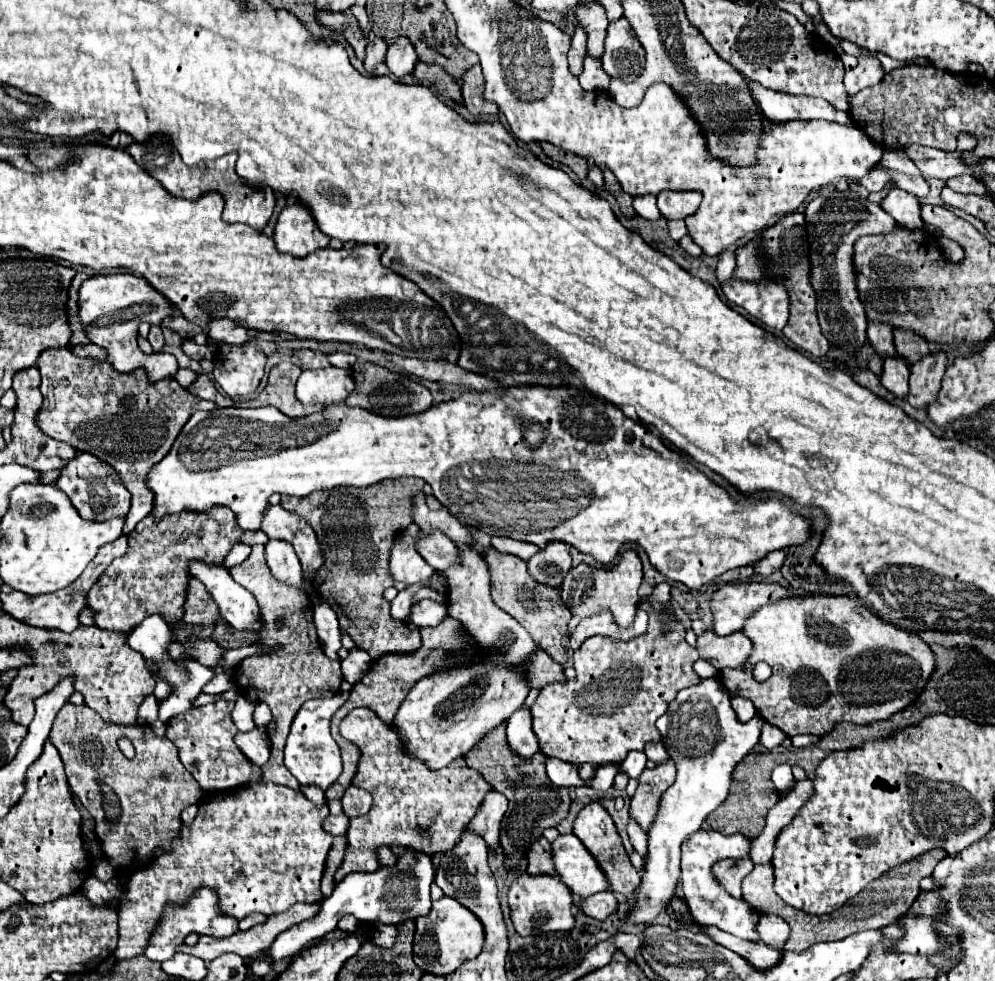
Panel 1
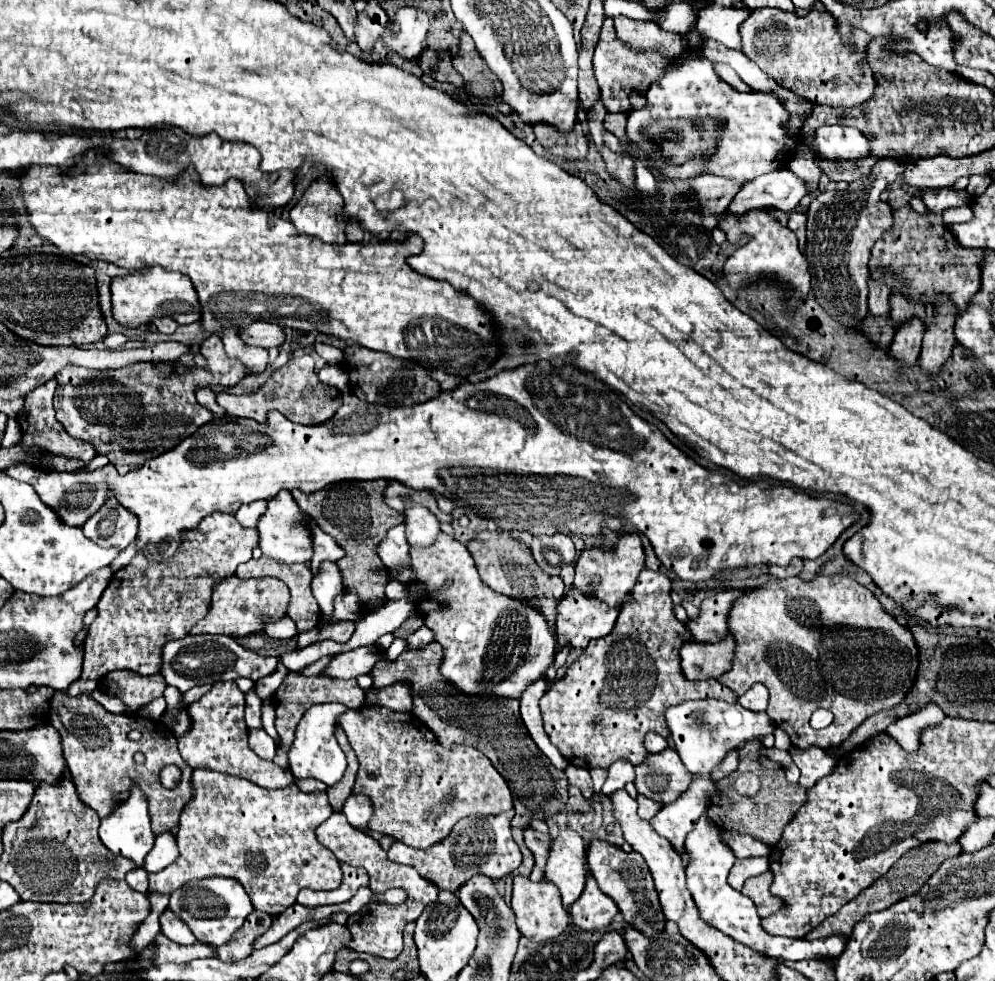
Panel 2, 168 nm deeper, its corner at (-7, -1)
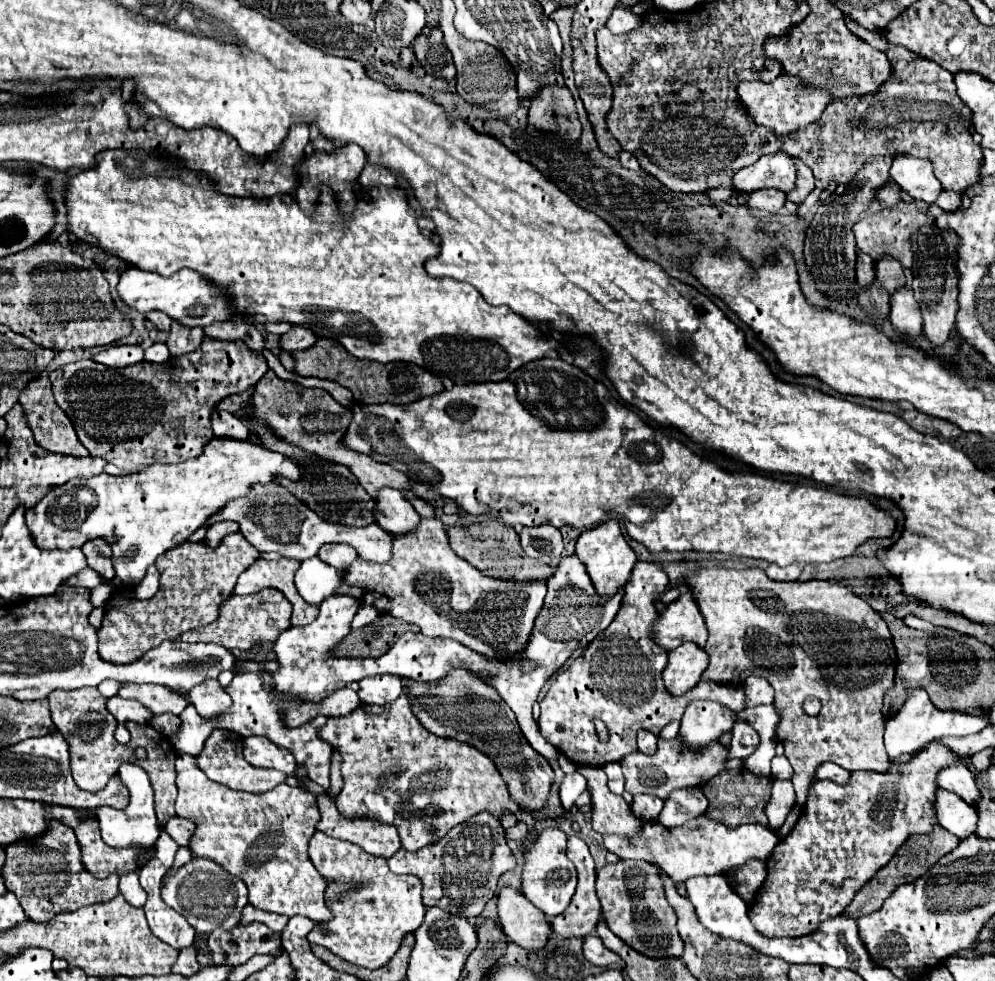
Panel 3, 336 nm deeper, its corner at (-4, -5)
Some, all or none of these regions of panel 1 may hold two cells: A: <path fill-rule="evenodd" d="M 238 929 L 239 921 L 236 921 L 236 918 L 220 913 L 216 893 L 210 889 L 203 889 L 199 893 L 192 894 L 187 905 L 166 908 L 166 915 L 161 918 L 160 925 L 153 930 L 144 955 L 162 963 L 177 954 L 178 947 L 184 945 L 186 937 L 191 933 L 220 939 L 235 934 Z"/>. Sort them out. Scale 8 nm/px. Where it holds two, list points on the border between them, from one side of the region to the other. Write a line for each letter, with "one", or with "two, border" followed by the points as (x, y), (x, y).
A: one

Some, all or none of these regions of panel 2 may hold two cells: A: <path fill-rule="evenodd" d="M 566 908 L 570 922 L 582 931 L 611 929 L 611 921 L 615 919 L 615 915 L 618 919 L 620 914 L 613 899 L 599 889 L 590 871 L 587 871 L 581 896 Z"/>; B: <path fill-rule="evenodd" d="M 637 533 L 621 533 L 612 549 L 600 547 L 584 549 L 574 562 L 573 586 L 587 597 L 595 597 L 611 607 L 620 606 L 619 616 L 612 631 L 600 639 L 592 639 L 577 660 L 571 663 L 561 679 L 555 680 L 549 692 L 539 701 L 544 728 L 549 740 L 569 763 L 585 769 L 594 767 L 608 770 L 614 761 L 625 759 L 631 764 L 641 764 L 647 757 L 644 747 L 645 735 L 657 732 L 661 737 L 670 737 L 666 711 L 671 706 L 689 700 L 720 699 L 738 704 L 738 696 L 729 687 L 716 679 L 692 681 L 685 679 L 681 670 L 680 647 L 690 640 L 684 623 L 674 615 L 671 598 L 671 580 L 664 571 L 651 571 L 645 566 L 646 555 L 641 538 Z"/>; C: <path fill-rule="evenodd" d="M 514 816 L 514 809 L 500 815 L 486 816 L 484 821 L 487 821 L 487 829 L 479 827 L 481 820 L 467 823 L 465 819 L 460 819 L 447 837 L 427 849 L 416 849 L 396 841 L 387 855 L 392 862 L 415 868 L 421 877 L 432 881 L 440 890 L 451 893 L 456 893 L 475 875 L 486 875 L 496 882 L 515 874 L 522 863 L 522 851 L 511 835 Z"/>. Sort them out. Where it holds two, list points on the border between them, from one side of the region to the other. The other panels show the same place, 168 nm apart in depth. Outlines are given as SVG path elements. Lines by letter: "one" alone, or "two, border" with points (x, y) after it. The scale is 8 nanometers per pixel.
A: one
B: two, border (645, 568), (640, 571), (636, 581), (630, 588), (629, 594), (631, 597), (619, 605)
C: one

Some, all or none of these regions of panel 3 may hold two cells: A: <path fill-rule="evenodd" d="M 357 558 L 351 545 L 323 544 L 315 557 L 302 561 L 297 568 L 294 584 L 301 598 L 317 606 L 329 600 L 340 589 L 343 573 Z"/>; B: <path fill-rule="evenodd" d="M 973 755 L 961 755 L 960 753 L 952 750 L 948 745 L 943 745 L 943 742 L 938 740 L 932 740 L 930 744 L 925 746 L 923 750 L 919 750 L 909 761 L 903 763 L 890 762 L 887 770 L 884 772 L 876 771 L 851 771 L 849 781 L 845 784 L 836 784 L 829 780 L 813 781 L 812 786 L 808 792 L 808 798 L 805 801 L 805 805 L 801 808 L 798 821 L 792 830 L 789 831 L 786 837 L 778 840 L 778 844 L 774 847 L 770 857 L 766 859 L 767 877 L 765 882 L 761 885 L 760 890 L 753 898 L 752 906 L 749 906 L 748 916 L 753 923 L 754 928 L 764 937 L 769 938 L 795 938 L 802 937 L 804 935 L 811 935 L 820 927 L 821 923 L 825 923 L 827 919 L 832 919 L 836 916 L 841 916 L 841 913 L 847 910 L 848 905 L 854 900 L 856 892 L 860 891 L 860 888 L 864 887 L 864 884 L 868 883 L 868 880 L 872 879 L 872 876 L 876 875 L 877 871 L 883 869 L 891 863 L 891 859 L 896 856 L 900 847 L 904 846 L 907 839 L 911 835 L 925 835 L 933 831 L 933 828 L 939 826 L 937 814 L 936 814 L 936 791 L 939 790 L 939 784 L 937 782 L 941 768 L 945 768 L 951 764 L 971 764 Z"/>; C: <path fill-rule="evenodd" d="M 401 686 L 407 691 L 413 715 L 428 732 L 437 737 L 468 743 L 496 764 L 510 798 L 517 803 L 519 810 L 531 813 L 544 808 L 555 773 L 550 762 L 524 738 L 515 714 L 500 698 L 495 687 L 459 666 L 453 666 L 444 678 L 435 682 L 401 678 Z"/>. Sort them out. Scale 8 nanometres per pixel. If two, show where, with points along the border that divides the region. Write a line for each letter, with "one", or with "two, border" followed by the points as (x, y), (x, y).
A: two, border (316, 556), (330, 564), (343, 572)
B: one
C: one

